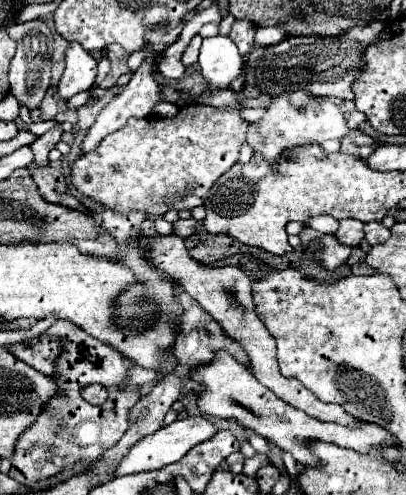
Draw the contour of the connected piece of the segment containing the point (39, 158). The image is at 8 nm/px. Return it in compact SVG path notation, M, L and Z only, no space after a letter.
M52 129L44 135L40 135L32 145L32 153L34 153L34 161L30 167L48 167L48 153L54 149L54 145L60 141L60 135L62 135L62 129Z

